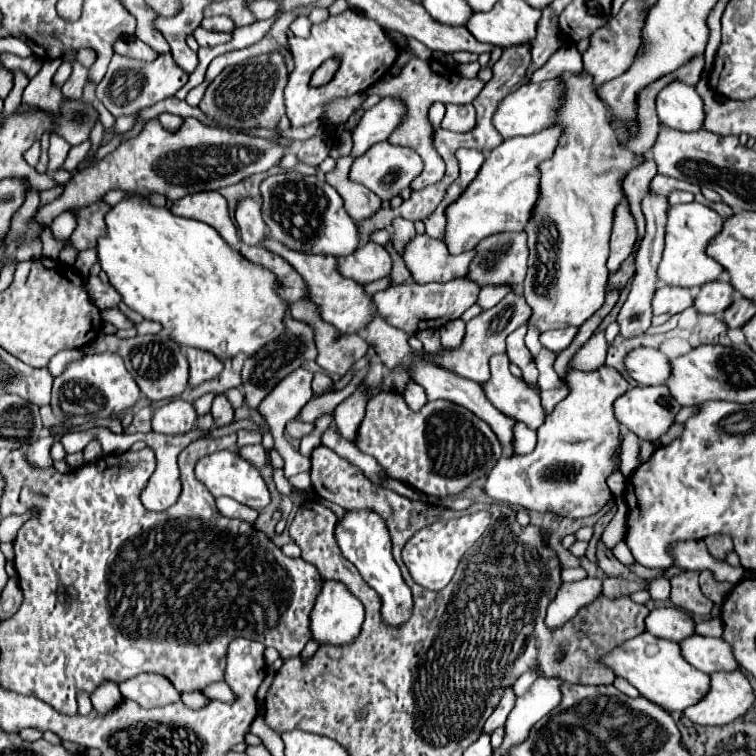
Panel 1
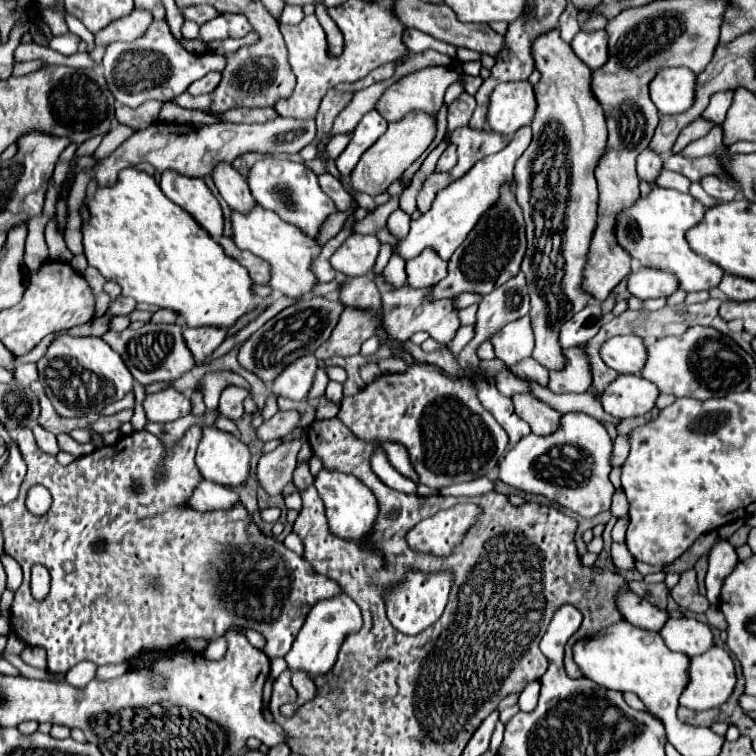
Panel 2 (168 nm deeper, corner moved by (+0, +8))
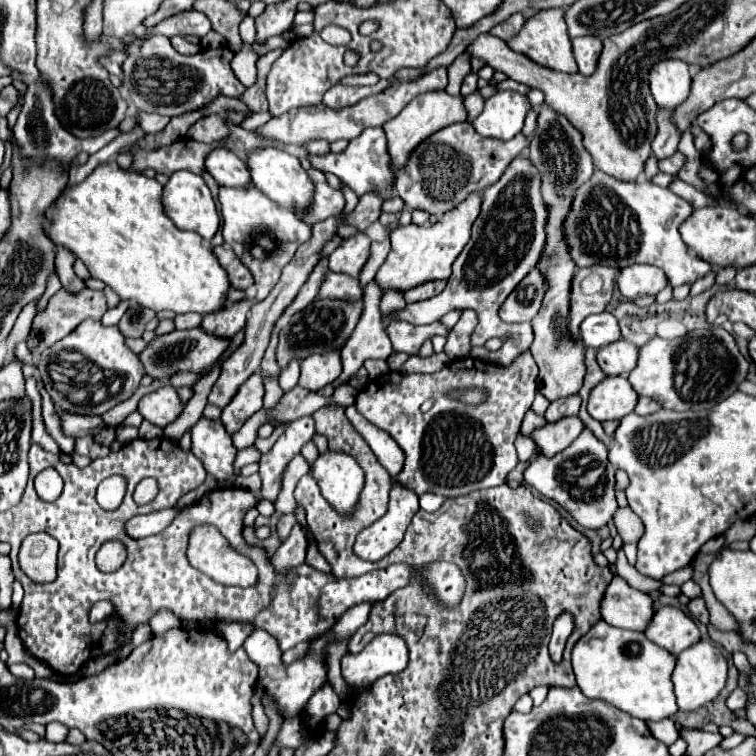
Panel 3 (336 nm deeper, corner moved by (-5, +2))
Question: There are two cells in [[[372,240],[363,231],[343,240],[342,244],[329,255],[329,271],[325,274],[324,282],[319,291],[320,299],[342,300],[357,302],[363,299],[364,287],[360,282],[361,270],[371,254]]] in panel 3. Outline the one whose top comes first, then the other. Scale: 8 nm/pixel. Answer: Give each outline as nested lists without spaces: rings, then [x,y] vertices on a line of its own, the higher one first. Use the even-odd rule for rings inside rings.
[[[363,231],[343,240],[329,255],[329,271],[359,278],[371,254],[372,240]]]
[[[328,271],[319,291],[320,299],[357,302],[363,299],[364,287],[359,278]]]

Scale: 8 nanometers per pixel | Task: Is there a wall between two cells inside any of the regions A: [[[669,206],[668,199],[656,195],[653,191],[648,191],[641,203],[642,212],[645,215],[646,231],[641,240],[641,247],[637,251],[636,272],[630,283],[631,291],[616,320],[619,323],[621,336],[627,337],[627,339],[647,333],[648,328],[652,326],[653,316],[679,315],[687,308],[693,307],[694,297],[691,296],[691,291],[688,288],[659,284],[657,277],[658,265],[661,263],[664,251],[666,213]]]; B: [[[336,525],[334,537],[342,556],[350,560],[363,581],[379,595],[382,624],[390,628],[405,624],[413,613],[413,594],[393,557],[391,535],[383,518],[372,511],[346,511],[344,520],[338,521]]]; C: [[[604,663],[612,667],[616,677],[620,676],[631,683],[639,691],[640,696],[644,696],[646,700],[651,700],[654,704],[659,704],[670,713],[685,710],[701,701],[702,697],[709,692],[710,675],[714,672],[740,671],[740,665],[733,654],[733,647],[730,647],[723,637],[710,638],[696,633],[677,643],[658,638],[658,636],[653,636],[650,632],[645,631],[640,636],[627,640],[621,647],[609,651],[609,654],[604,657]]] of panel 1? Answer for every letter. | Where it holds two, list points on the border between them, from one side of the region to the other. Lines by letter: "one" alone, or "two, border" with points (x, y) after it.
A: two, border (659, 284), (652, 296), (651, 305), (654, 315)
B: one
C: two, border (680, 643), (680, 651), (683, 657), (690, 664), (709, 675)

